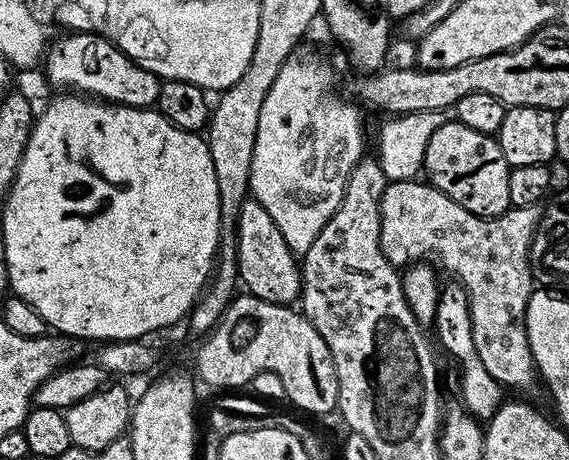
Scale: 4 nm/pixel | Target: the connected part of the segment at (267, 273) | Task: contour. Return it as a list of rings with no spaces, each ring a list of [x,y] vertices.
[[[251,196],[245,199],[237,224],[237,276],[240,285],[259,300],[283,307],[296,303],[301,296],[301,267],[292,248],[283,240],[283,232],[275,228],[275,220],[267,216],[267,208]]]

